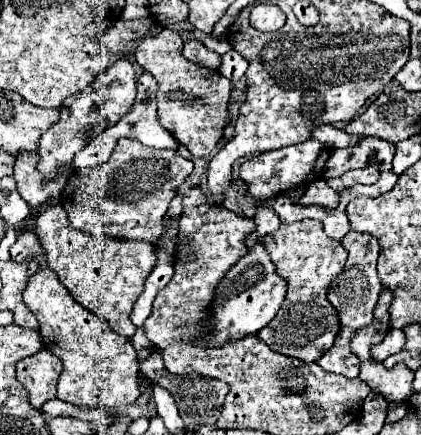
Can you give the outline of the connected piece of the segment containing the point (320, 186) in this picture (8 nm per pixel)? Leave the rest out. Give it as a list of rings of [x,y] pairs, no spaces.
[[[321,179],[308,184],[306,193],[300,199],[299,205],[319,204],[323,207],[334,209],[334,207],[338,206],[339,198],[339,192],[334,191]]]

